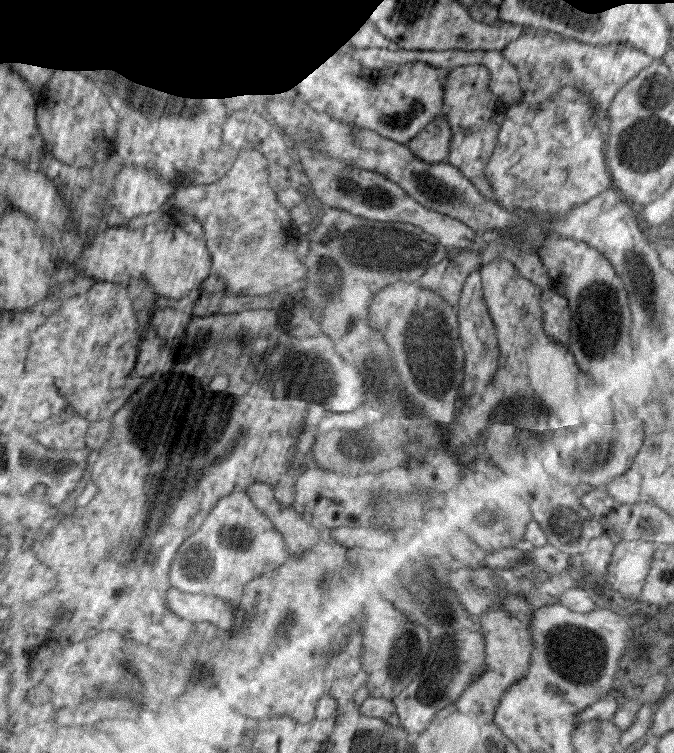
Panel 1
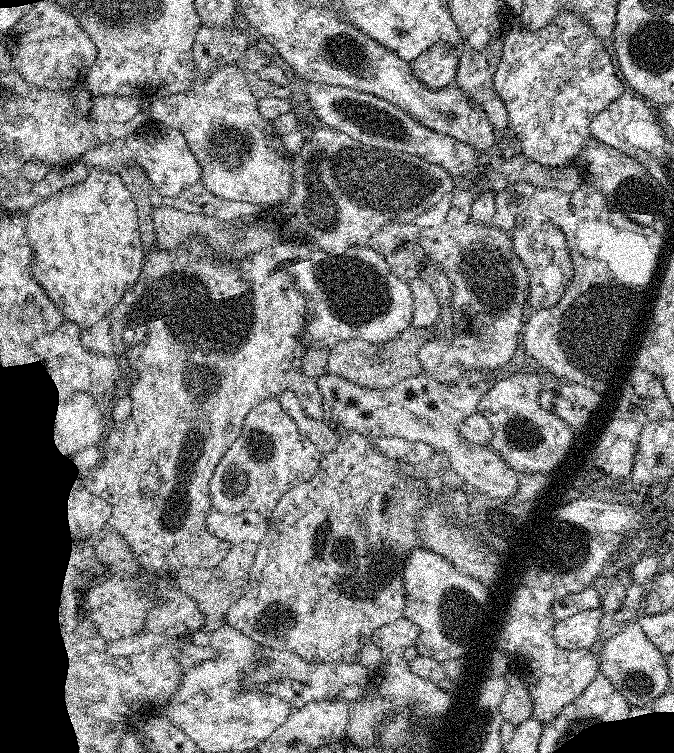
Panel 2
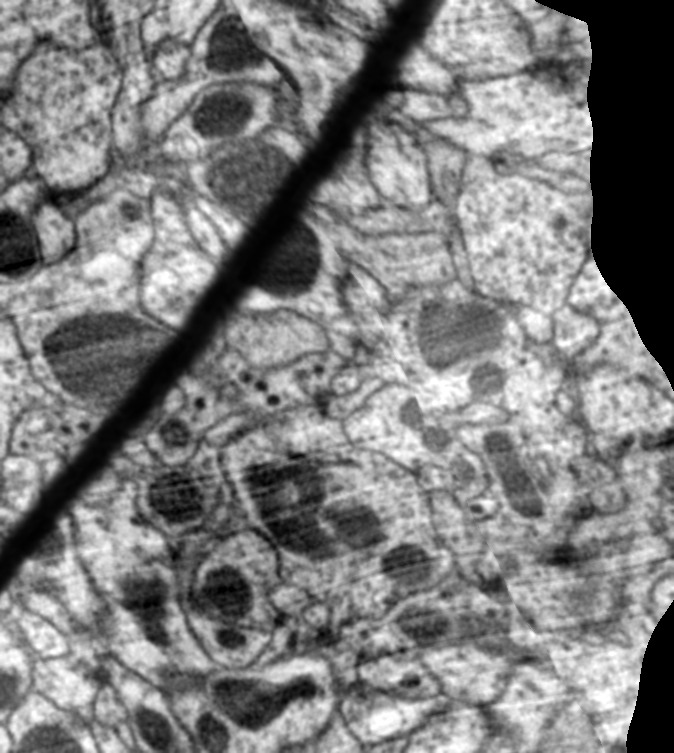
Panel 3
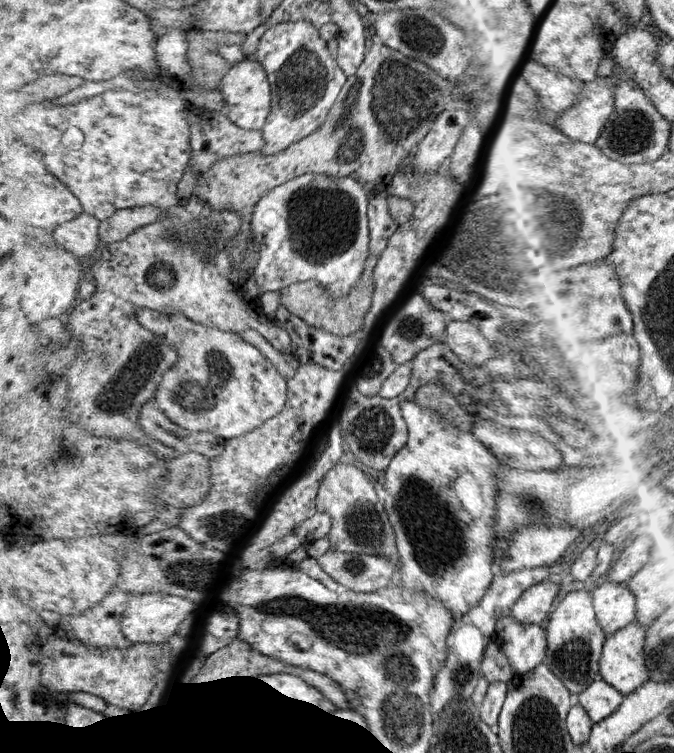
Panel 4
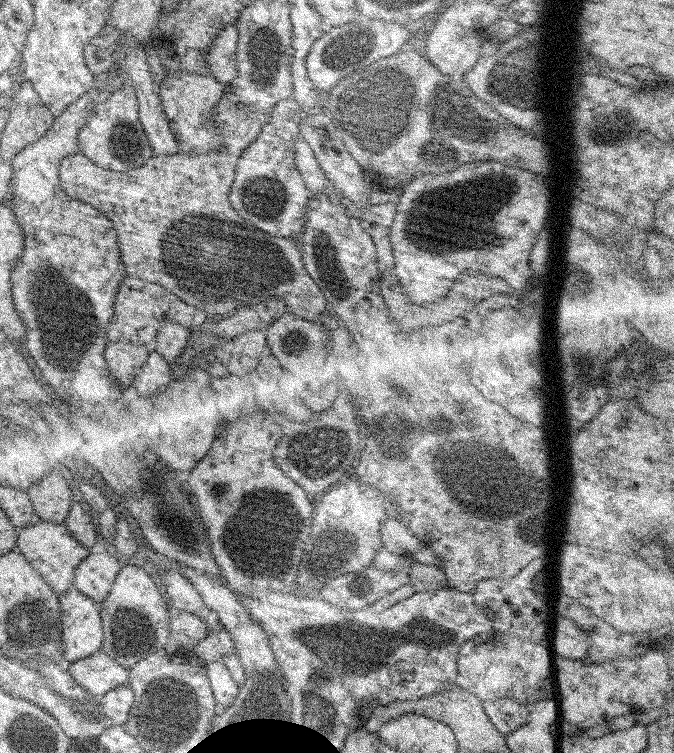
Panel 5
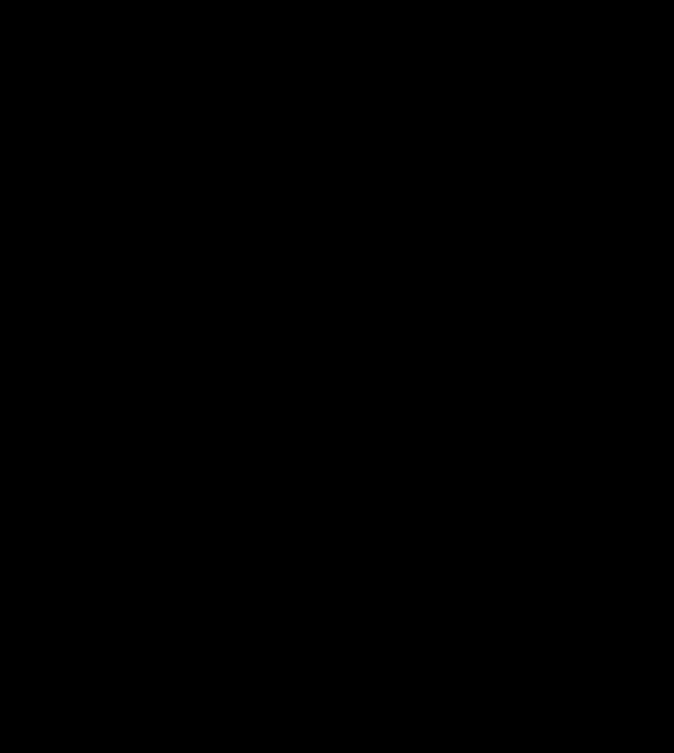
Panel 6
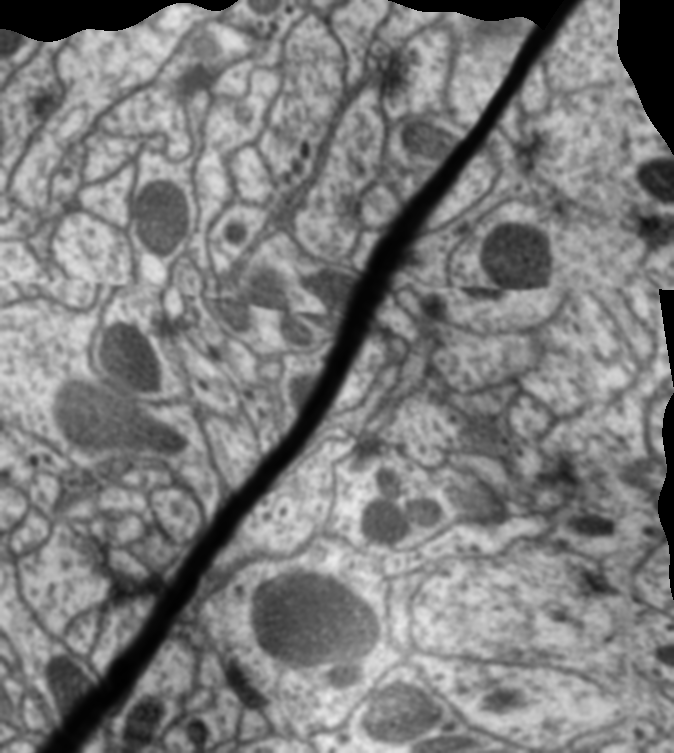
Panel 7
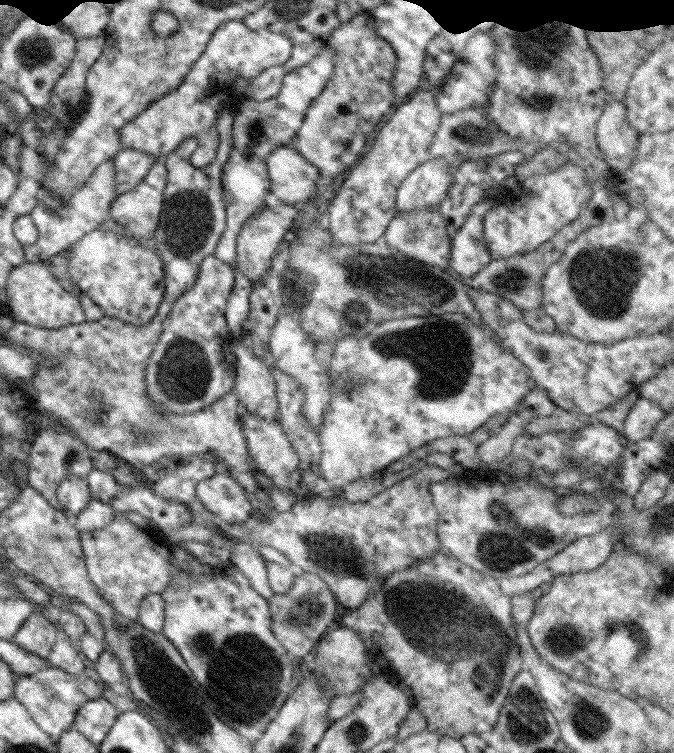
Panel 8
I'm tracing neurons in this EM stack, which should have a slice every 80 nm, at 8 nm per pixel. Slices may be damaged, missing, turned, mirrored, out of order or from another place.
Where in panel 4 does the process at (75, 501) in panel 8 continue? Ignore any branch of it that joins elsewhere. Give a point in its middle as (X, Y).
(620, 358)

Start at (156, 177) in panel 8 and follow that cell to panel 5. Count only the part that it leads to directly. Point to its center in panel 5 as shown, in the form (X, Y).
(219, 57)

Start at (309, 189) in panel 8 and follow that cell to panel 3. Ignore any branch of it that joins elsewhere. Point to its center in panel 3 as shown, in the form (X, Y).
(168, 59)

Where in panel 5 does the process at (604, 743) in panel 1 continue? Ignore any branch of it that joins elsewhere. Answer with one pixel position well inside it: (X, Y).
(179, 593)

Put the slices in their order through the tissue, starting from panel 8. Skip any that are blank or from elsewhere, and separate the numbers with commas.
8, 7, 5, 4, 3, 2, 1

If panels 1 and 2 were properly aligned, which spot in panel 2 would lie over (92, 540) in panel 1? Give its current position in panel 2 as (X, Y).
(136, 462)

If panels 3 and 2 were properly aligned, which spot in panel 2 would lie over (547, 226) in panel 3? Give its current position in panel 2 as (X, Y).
(58, 237)

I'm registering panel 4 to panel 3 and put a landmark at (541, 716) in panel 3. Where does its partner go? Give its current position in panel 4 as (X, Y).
(91, 651)

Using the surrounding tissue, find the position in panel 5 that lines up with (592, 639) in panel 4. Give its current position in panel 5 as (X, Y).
(109, 613)

